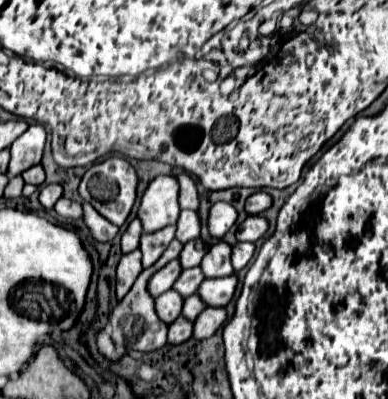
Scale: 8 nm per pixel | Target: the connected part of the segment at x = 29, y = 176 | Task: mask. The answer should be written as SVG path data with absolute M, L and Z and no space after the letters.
M35 165L35 167L27 169L27 171L23 171L21 177L23 177L25 183L31 183L31 185L37 185L39 187L43 183L43 179L45 179L45 173L43 173L43 167L41 165Z

